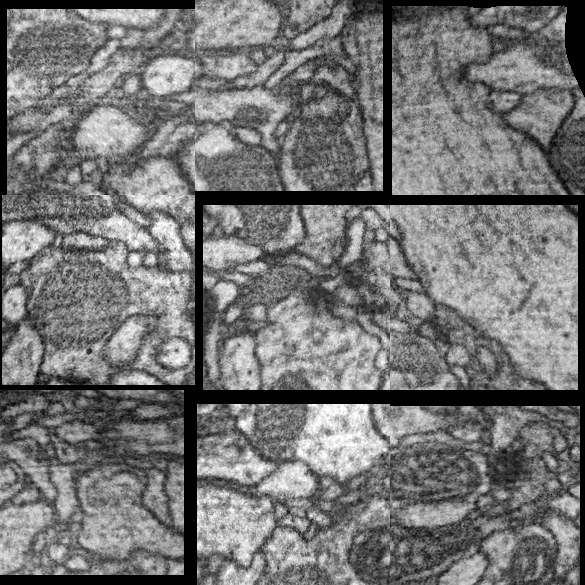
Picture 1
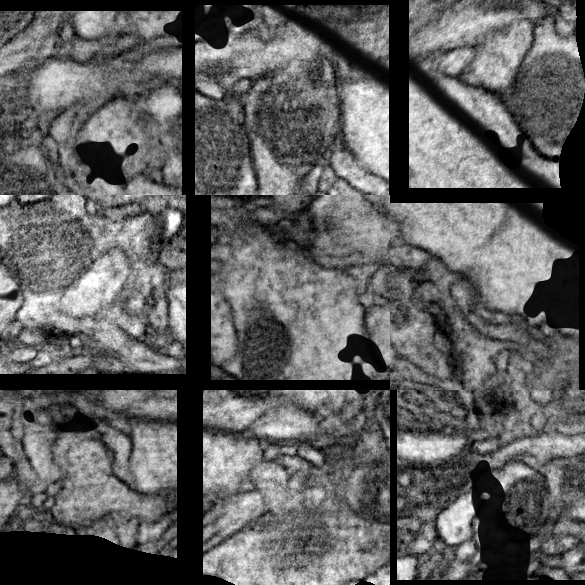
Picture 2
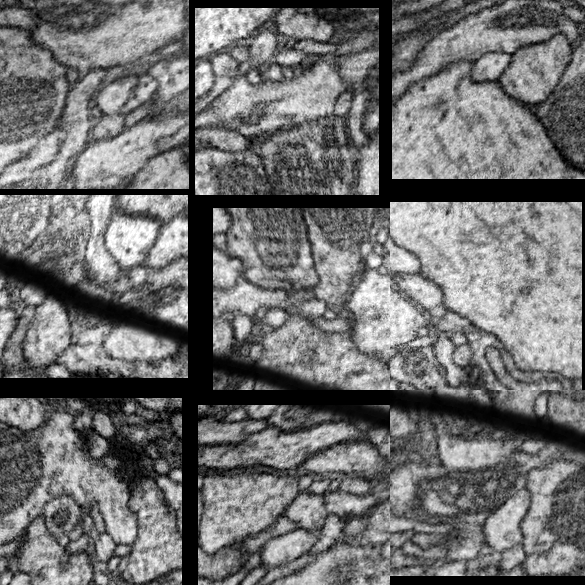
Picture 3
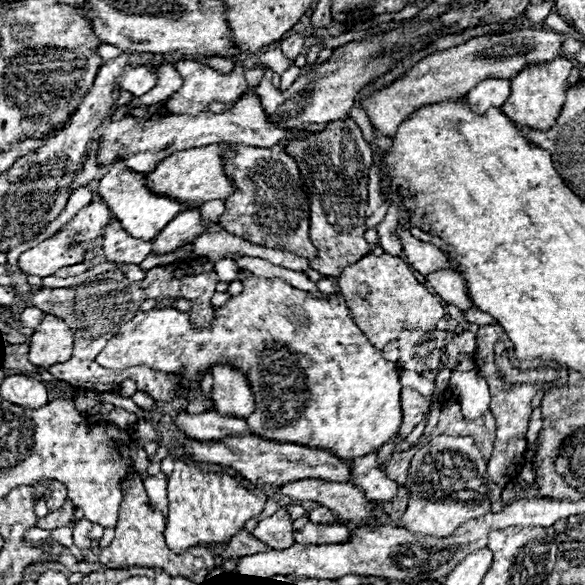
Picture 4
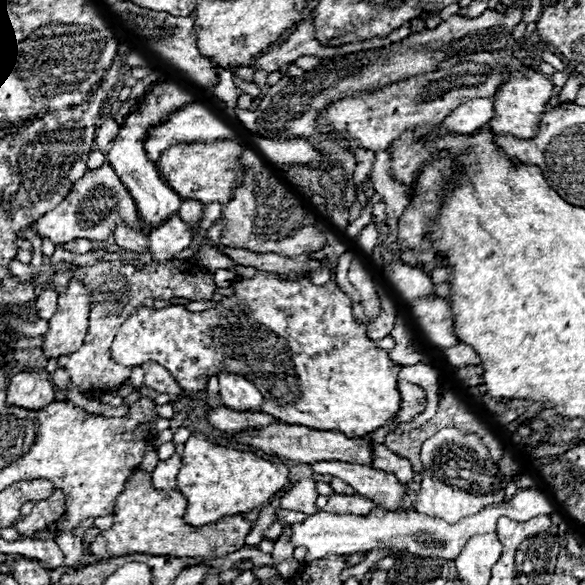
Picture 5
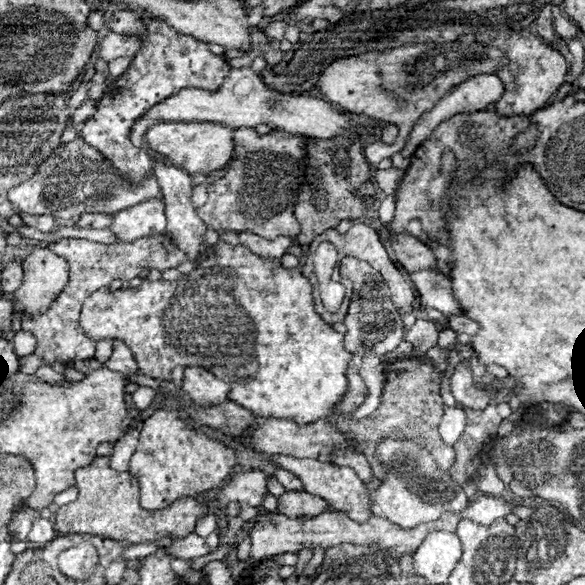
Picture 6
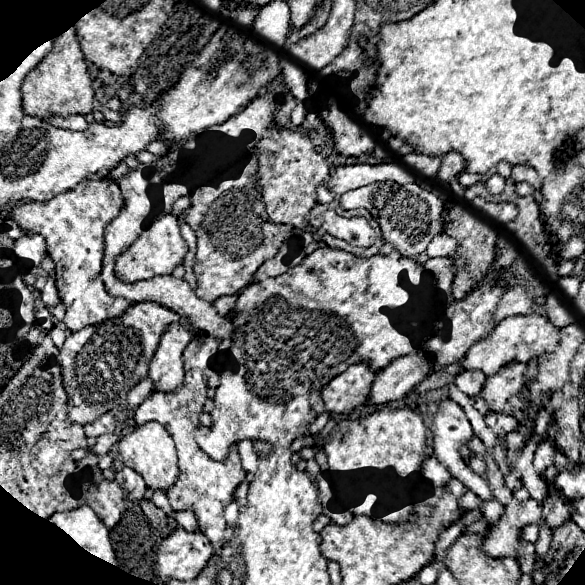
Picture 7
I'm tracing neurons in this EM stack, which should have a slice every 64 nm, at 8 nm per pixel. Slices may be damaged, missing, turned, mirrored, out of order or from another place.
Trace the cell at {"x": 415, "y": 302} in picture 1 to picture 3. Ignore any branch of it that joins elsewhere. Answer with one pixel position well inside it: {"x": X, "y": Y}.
{"x": 452, "y": 323}

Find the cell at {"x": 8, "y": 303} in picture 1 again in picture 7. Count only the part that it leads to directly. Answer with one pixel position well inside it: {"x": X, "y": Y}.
{"x": 134, "y": 482}

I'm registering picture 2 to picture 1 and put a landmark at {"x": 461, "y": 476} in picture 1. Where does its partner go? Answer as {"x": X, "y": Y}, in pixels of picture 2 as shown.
{"x": 449, "y": 405}

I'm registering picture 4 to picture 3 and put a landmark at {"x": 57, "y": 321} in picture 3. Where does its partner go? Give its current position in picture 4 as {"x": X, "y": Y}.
{"x": 57, "y": 341}

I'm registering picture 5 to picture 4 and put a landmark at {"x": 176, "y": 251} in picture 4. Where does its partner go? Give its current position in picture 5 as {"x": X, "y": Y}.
{"x": 177, "y": 254}

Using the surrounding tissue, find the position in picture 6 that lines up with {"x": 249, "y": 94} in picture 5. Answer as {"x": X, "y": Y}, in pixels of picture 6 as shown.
{"x": 269, "y": 51}

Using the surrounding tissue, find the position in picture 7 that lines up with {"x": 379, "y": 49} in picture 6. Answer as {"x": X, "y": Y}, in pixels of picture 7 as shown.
{"x": 196, "y": 57}

